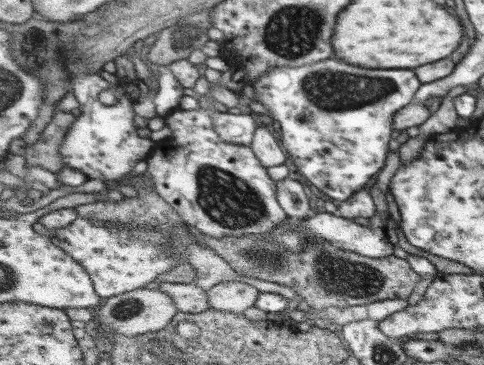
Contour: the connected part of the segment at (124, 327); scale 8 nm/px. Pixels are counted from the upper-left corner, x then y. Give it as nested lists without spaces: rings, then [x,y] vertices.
[[[156,285],[107,298],[107,302],[102,306],[99,313],[107,331],[137,337],[169,327],[171,321],[177,317],[179,308],[173,296],[170,293],[163,292],[160,285]]]

